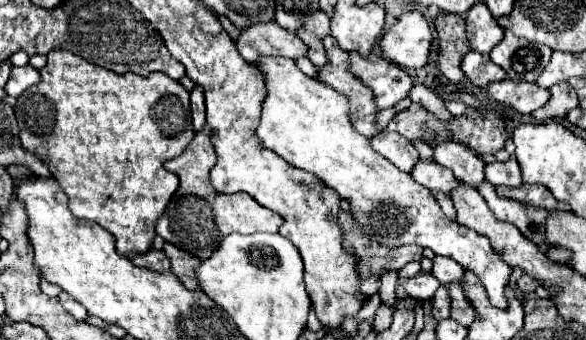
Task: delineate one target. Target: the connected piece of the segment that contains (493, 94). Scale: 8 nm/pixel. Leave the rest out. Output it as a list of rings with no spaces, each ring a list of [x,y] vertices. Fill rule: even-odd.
[[[509,78],[489,84],[487,94],[491,100],[509,106],[521,114],[531,114],[533,110],[541,108],[549,100],[549,90],[539,88],[537,84],[515,82]]]

